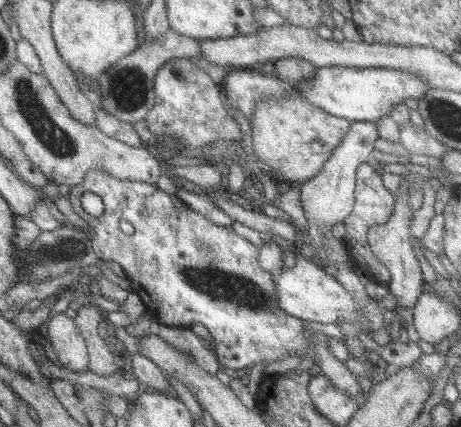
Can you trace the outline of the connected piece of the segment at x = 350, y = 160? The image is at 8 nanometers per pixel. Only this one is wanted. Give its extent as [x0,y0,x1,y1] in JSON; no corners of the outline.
[299,122,378,266]

